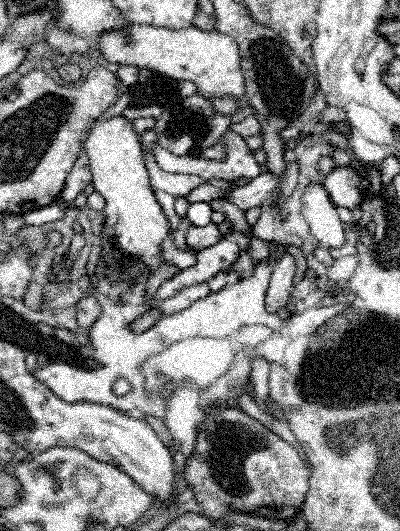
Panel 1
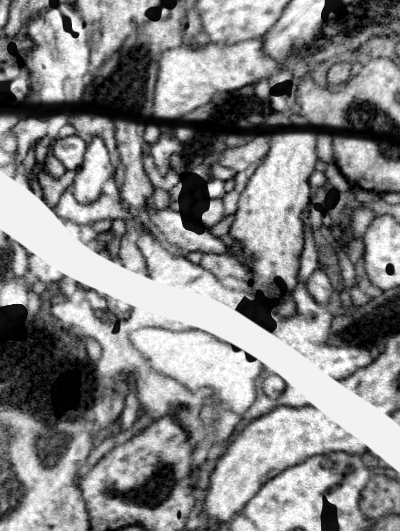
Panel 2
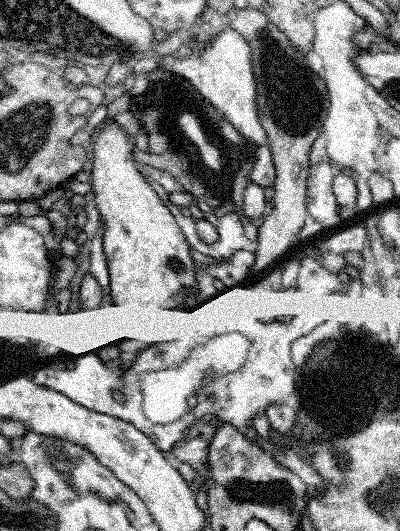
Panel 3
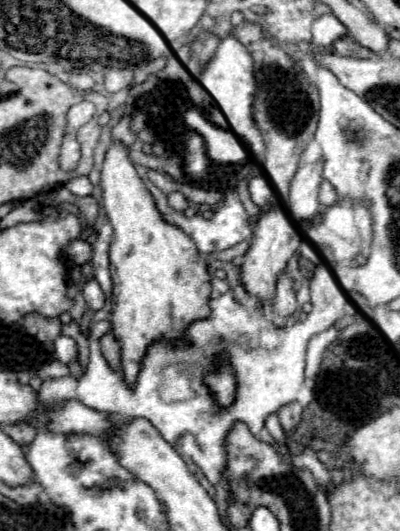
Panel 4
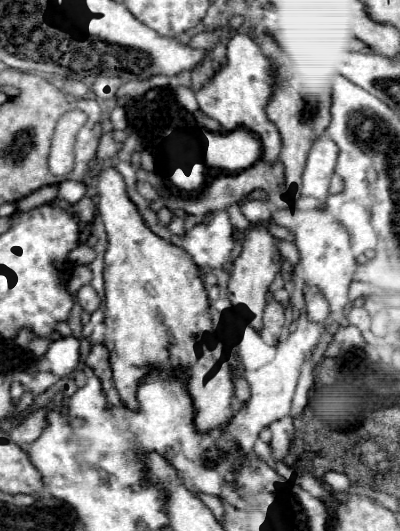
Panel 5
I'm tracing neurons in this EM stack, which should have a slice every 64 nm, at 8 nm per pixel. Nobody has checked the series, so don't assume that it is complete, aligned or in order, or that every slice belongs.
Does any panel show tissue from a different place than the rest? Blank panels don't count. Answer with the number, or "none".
none

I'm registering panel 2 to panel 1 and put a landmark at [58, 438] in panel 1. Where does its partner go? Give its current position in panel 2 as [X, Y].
[334, 444]

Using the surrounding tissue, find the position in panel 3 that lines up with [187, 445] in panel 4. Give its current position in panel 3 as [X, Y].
[179, 457]

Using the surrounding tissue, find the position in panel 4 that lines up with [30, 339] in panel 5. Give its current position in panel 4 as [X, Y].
[35, 334]

